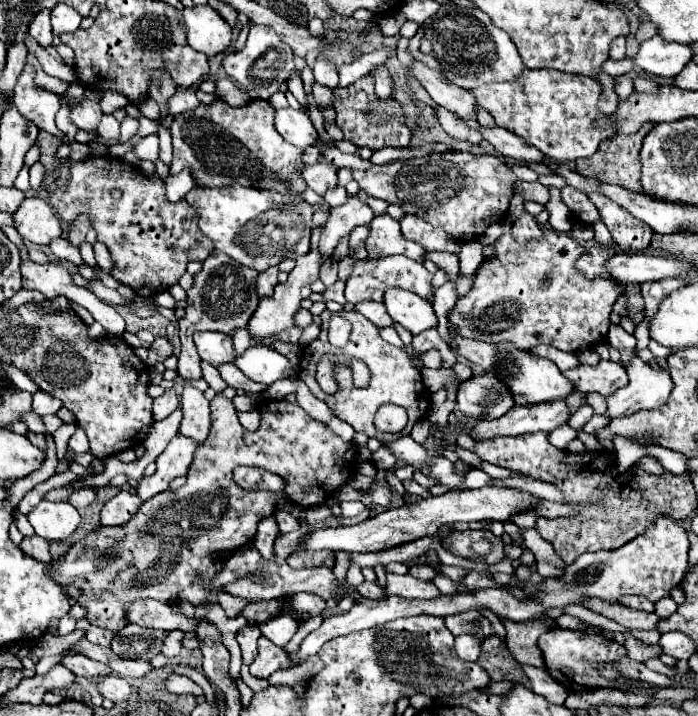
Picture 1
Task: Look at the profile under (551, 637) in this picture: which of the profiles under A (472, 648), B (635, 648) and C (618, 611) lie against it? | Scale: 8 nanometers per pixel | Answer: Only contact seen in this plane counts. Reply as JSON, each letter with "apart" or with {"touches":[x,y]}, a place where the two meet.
{"A":"apart","B":{"touches":[623,646]},"C":"apart"}

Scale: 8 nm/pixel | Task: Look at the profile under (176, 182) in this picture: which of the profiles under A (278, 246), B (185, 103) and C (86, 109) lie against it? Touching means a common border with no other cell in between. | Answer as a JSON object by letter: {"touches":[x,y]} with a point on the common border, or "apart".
{"A":{"touches":[190,190]},"B":"apart","C":"apart"}

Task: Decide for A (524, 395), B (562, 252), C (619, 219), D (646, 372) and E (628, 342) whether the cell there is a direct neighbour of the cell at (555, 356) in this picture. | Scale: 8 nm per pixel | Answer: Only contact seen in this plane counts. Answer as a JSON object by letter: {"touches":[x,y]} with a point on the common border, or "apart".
{"A":{"touches":[548,359]},"B":{"touches":[553,346]},"C":"apart","D":"apart","E":"apart"}

